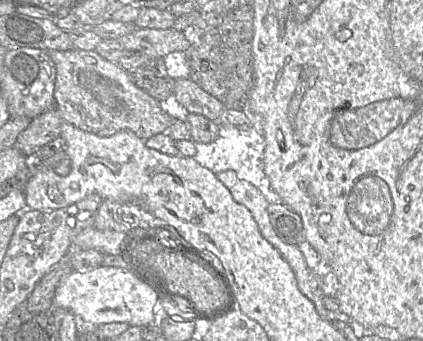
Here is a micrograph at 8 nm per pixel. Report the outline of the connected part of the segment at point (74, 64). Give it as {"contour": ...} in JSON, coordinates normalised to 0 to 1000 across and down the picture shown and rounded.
{"contour":[[[173,141],[161,150],[123,147],[113,155],[132,196],[125,296],[113,323],[132,331],[149,355],[239,402],[265,399],[284,384],[310,384],[326,405],[348,411],[364,396],[395,390],[409,349],[385,323],[381,299],[322,252],[300,208],[277,185],[241,170],[225,147]]]}

